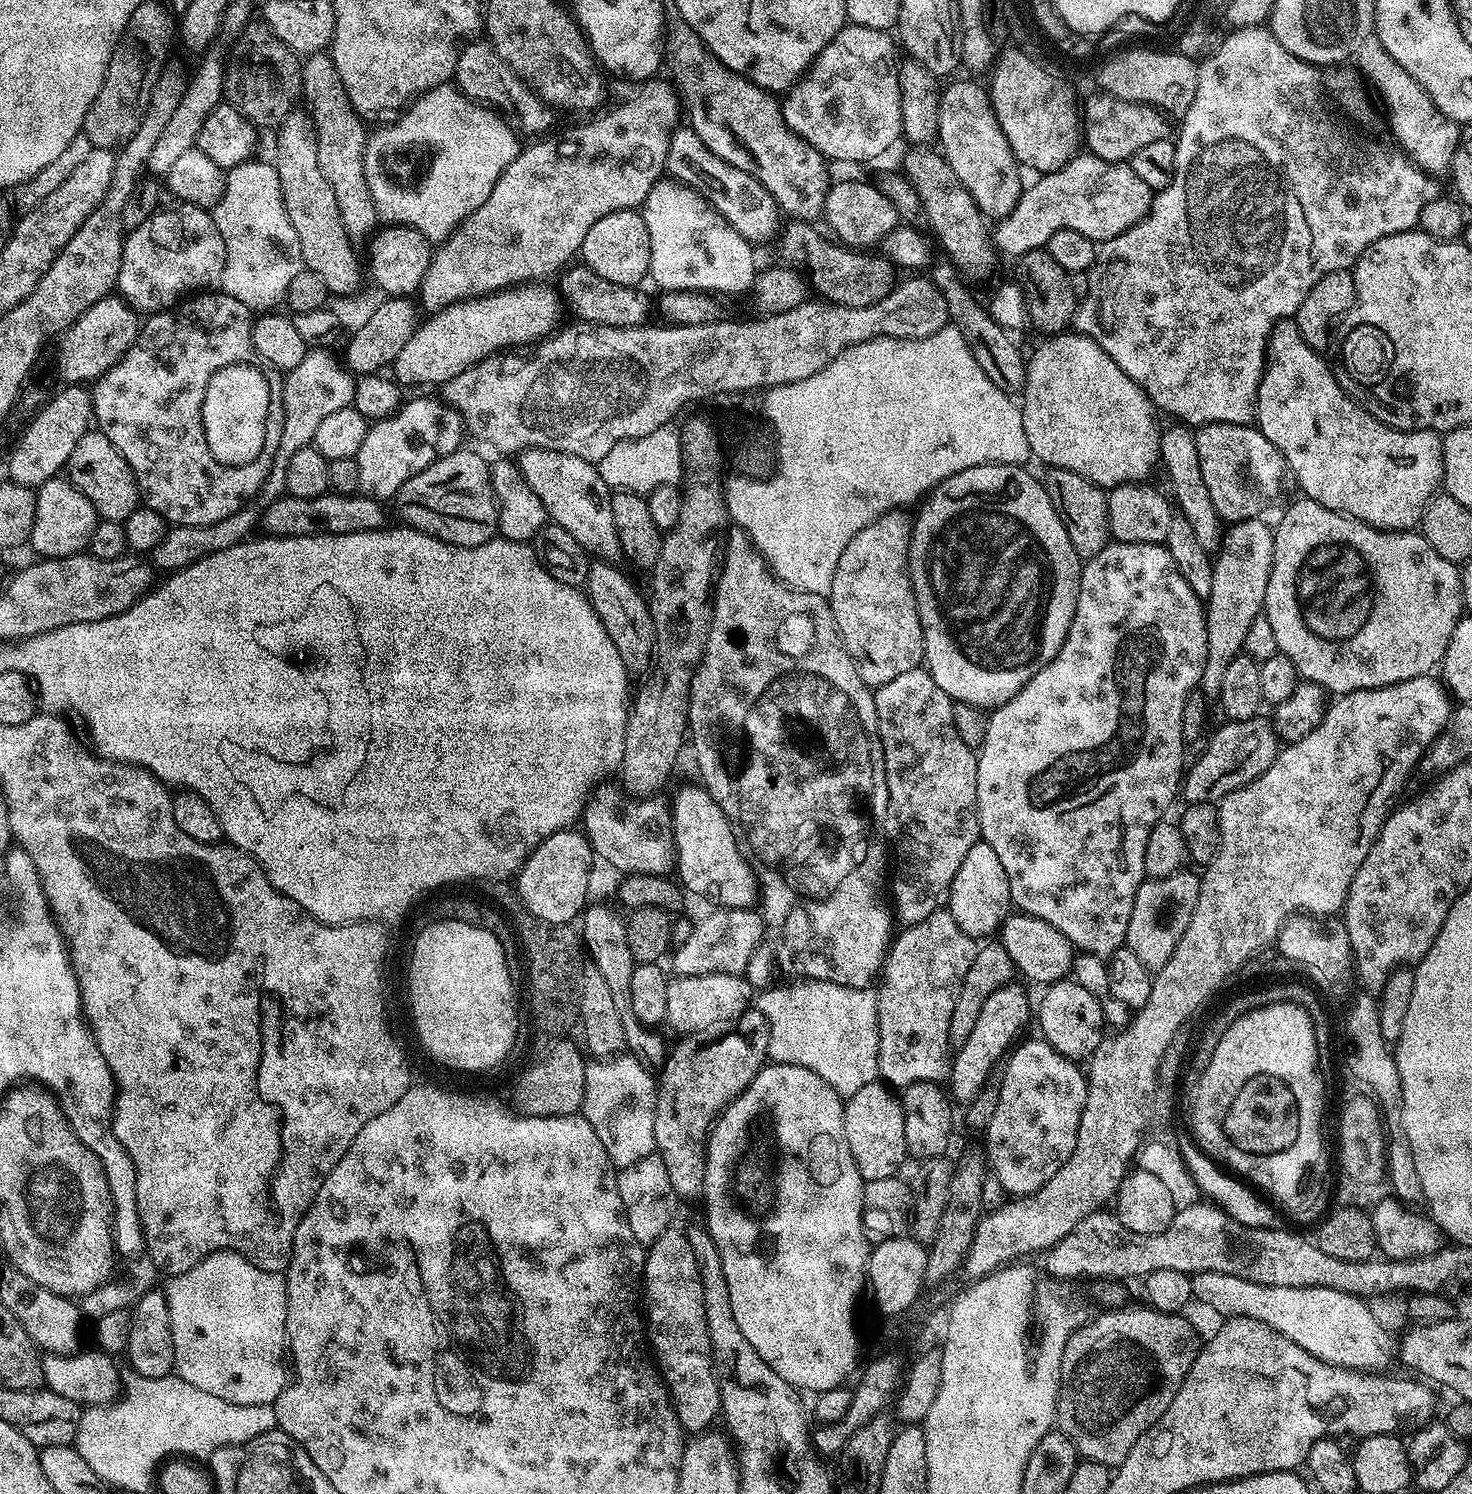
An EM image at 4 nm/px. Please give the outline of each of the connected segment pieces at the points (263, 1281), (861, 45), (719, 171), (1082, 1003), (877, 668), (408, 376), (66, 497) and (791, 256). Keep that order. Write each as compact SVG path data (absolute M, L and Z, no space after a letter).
M215 1252L199 1260L190 1270L171 1277L167 1281L166 1295L168 1309L170 1310L170 1334L174 1338L174 1362L176 1363L175 1375L182 1377L191 1386L196 1386L215 1397L222 1398L224 1402L237 1404L238 1406L262 1406L263 1404L275 1405L276 1399L282 1394L285 1384L289 1383L290 1372L284 1369L286 1364L286 1345L288 1343L288 1331L286 1330L286 1314L288 1313L288 1299L286 1298L286 1282L279 1272L267 1272L258 1266L254 1266L238 1252Z
M851 22L845 23L843 30L820 52L815 63L804 74L803 78L798 80L783 97L782 107L786 126L791 132L802 137L810 146L814 146L814 150L818 150L832 162L835 162L835 160L872 160L875 156L880 156L883 152L890 151L892 143L896 139L899 141L902 136L902 110L900 109L900 87L898 86L900 60L898 55L896 56L896 48L898 50L898 44L891 31L882 28L871 28L870 26L858 26Z
M690 126L677 127L673 132L666 172L676 183L685 184L706 198L706 202L710 202L710 206L714 206L714 210L718 210L718 214L722 214L722 218L726 218L726 222L742 234L742 238L757 242L768 240L772 235L773 239L777 235L782 224L782 213L770 190L766 190L758 178L746 174L746 170L738 170L738 166L730 166L730 162L718 158L718 154L714 154L714 150L710 150Z
M1071 978L1047 985L1043 992L1044 997L1041 998L1040 1004L1038 1000L1039 1035L1048 1041L1051 1048L1067 1056L1069 1060L1087 1061L1094 1054L1094 1050L1098 1050L1106 1035L1101 997L1090 994L1090 990L1078 986L1078 982Z
M907 511L887 512L866 530L850 538L850 546L838 558L834 586L827 602L846 650L856 662L861 678L875 690L881 684L921 667L924 659L924 627L908 577L908 551L913 517Z
M544 282L524 284L491 296L461 301L429 315L428 321L417 327L410 342L402 346L398 358L390 365L391 375L405 389L419 384L445 386L458 378L462 370L472 368L487 356L520 346L516 344L531 345L555 333L561 323L562 297L555 287L548 286Z
M53 478L35 489L36 509L34 510L34 528L30 548L33 548L40 558L55 558L58 556L75 556L83 553L90 542L90 534L94 534L94 526L98 519L94 506L86 494L82 494L66 478Z
M796 218L788 223L783 225L778 236L780 256L784 259L781 261L788 268L802 274L811 291L813 288L816 291L813 293L819 299L827 300L829 304L841 304L851 308L874 306L874 302L882 302L882 298L886 298L886 294L890 294L896 287L897 269L885 255L872 256L876 254L853 250L827 235L824 237L815 228L815 223L806 220Z

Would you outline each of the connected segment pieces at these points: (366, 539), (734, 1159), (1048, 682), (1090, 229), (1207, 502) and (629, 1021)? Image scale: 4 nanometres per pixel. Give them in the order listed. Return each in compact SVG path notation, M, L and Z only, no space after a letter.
M385 526L385 527L382 527L382 528L379 528L379 529L378 529L378 530L374 530L374 531L373 531L373 532L355 532L355 533L354 533L354 534L324 534L324 535L323 535L323 536L274 536L274 535L271 535L271 534L263 534L263 535L264 535L264 536L260 536L260 535L257 535L257 536L256 536L256 537L255 537L255 538L249 538L249 539L247 539L247 540L243 540L243 542L241 542L241 544L235 544L235 545L234 545L234 546L230 546L230 550L218 550L218 554L210 554L210 555L209 555L209 556L204 556L204 557L203 557L203 558L201 558L201 560L196 560L196 561L194 561L194 563L193 563L193 564L191 564L191 565L190 565L190 566L186 566L186 567L185 567L185 568L183 568L183 569L182 569L182 571L181 571L181 572L174 572L174 573L171 573L171 575L169 575L169 576L168 576L168 577L167 577L167 579L165 579L165 580L168 580L168 581L166 581L166 582L165 582L165 584L160 584L160 583L157 583L157 584L156 584L156 585L155 585L155 587L153 587L153 588L152 588L152 589L151 589L151 590L149 590L149 591L147 591L147 592L145 592L145 593L144 593L144 595L143 595L143 596L141 596L141 597L140 597L140 599L138 599L138 600L135 600L135 602L133 602L133 603L132 603L132 605L130 605L130 606L129 606L129 607L128 607L128 608L126 608L126 609L124 609L124 610L122 610L122 611L121 611L121 612L118 612L118 613L116 613L116 614L114 614L114 615L113 615L113 616L110 616L110 617L108 617L108 618L102 618L102 619L101 619L101 620L99 620L99 621L98 621L98 622L78 622L78 623L77 623L77 624L71 624L71 625L70 625L70 626L62 626L62 627L61 627L61 628L59 628L59 629L58 629L58 630L50 630L50 631L49 631L49 632L41 632L41 633L40 633L40 635L39 635L39 637L38 637L38 638L33 638L33 639L30 639L30 640L26 640L26 641L23 641L23 646L24 646L24 648L23 648L23 649L22 649L22 650L21 650L21 651L20 651L20 653L19 653L19 654L18 654L18 672L22 672L22 673L24 673L24 675L25 675L25 676L27 676L27 677L28 677L28 679L29 679L29 681L31 681L31 683L32 683L32 684L33 684L33 685L34 685L34 691L35 691L35 693L36 693L36 695L37 695L37 697L38 697L38 700L39 700L39 703L40 703L40 704L41 704L41 705L43 705L43 707L44 707L44 704L45 704L45 706L46 706L46 707L48 707L48 708L45 708L45 709L47 709L47 711L48 711L48 712L49 712L49 713L52 713L52 714L68 714L68 713L64 713L64 712L68 712L68 711L72 711L72 712L73 712L73 714L74 714L74 715L76 715L76 716L81 716L81 718L82 718L82 719L84 719L84 724L85 724L85 726L86 726L86 727L88 727L88 736L89 736L89 738L90 738L90 739L92 739L92 744L93 744L93 746L92 746L92 745L91 745L91 747L92 747L92 748L93 748L93 749L94 749L94 752L95 752L95 755L97 755L97 756L99 756L99 757L100 757L100 759L102 759L102 760L112 760L112 761L113 761L113 762L115 762L115 764L133 764L133 765L134 765L134 767L135 767L135 768L145 768L145 769L146 769L146 771L147 771L147 772L149 772L149 774L151 774L151 775L152 775L152 776L156 776L156 777L157 777L157 778L159 778L159 779L160 779L160 780L161 780L161 781L162 781L162 783L163 783L163 784L167 784L167 785L169 785L169 786L171 786L171 787L172 787L172 788L173 788L173 789L176 789L176 790L187 790L187 791L189 791L189 792L196 792L196 793L197 793L197 794L198 794L198 795L199 795L199 796L200 796L200 797L202 797L202 798L203 798L203 799L204 799L204 801L206 801L206 803L208 803L208 805L209 805L209 806L211 806L211 808L212 808L212 809L213 809L213 810L214 810L214 814L215 814L215 815L216 815L216 816L217 816L217 817L218 817L218 819L219 819L219 820L220 820L220 825L221 825L221 826L222 826L222 830L223 830L223 831L224 831L224 840L225 840L225 841L227 841L227 843L229 843L229 844L231 844L231 845L232 845L232 847L233 847L233 848L239 848L239 849L240 849L240 851L242 851L242 852L247 852L247 853L248 853L248 855L249 855L249 856L251 856L251 857L252 857L252 859L254 859L254 860L257 860L257 862L259 862L259 863L260 863L260 869L261 869L261 870L263 870L263 872L264 872L264 873L265 873L265 874L266 874L266 878L267 878L267 879L268 879L268 881L270 881L270 883L271 883L271 884L272 884L272 885L273 885L273 886L275 886L275 888L277 888L277 889L278 889L278 890L279 890L279 891L280 891L280 893L282 893L282 894L283 894L283 895L284 895L284 896L285 896L285 897L286 897L286 898L290 898L290 899L291 899L291 900L293 900L293 901L294 901L294 902L298 902L298 906L302 906L302 910L303 910L303 911L304 911L304 912L306 912L306 913L308 913L308 915L310 915L310 916L313 916L313 917L314 917L314 919L315 919L315 920L320 920L320 921L321 921L321 922L322 922L322 923L324 923L324 924L341 924L341 923L342 923L342 921L344 921L344 920L356 920L356 916L373 916L373 918L374 918L374 919L376 919L376 921L377 921L377 920L379 920L379 919L380 919L380 918L382 918L382 917L384 917L384 916L385 916L385 914L391 914L391 915L395 915L395 914L396 914L396 912L400 912L400 908L404 908L404 904L408 904L408 901L407 901L407 900L412 900L412 896L416 896L416 892L420 892L420 888L425 888L425 889L427 889L427 888L428 888L428 885L431 885L431 884L434 884L434 885L435 885L435 886L438 886L438 887L439 887L439 888L441 888L441 889L443 889L443 888L444 888L444 887L445 887L445 886L449 886L449 885L451 885L451 884L458 884L458 883L460 883L460 882L461 882L461 881L476 881L476 880L499 880L499 879L500 879L500 878L501 878L501 876L505 876L505 877L506 877L506 876L509 876L509 875L510 875L510 874L514 874L514 873L515 873L515 872L518 872L518 871L519 871L519 870L520 870L520 867L521 867L521 866L522 866L522 865L524 865L524 863L526 863L526 861L528 861L528 855L530 855L530 854L531 854L531 853L532 853L532 851L533 851L533 850L534 850L534 849L536 849L536 848L537 848L537 847L538 847L538 846L539 846L539 845L540 845L540 843L541 843L541 842L543 842L543 841L544 841L544 840L545 840L545 838L547 838L547 837L548 837L548 836L549 836L549 835L550 835L550 834L554 834L554 833L555 833L555 832L563 832L563 831L565 831L565 830L568 830L568 829L571 829L571 828L572 828L572 827L573 827L573 825L575 825L575 824L572 824L572 823L574 823L574 822L575 822L575 820L576 820L576 823L577 823L577 821L579 821L579 820L580 820L580 819L581 819L581 816L582 816L582 813L583 813L583 810L584 810L584 806L585 806L585 803L586 803L586 801L587 801L587 799L588 799L588 797L589 797L589 796L591 796L591 794L592 794L592 789L593 789L593 788L595 788L595 787L596 787L596 785L597 785L597 783L598 783L598 781L599 781L599 780L600 780L600 779L601 779L601 778L604 778L604 777L607 777L607 776L604 776L604 775L606 775L606 774L607 774L607 772L612 772L612 771L613 771L613 772L614 772L614 773L615 773L615 772L616 772L616 771L617 771L617 769L619 769L619 766L620 766L620 763L621 763L621 762L622 762L622 750L623 750L623 749L624 749L624 743L625 743L625 742L626 742L626 722L627 722L627 721L628 721L628 713L629 713L629 711L630 711L630 688L629 688L629 692L628 692L628 680L630 680L630 673L628 673L628 671L627 671L627 670L626 670L626 666L625 666L625 665L624 665L624 663L623 663L623 662L622 662L622 658L621 658L621 656L620 656L620 655L619 655L619 654L618 654L618 650L617 650L617 648L615 648L615 646L614 646L614 642L610 642L610 634L606 634L606 626L602 626L602 622L601 622L601 621L600 621L600 619L599 619L599 618L598 618L598 614L594 614L594 610L593 610L593 609L592 609L592 604L591 604L591 603L590 603L590 601L589 601L589 600L588 600L588 598L587 598L587 595L585 595L585 593L584 593L584 592L583 592L583 591L581 591L581 589L580 589L580 588L571 588L571 587L570 587L570 586L566 586L566 585L565 585L565 584L563 584L563 583L562 583L562 582L558 582L558 578L554 578L554 577L553 577L553 576L552 576L552 575L550 575L550 574L549 574L549 573L548 573L548 572L547 572L547 570L545 570L545 568L544 568L544 567L543 567L543 566L542 566L542 565L541 565L541 564L540 564L540 559L539 559L539 558L538 558L538 557L537 557L537 556L536 556L536 549L535 549L535 547L533 547L533 545L532 545L532 544L531 544L531 543L526 543L526 544L519 544L519 543L518 543L518 542L514 542L514 541L513 541L513 540L505 540L505 539L503 539L503 538L497 538L497 539L494 539L494 540L491 540L491 541L490 541L490 542L486 542L486 543L485 543L485 544L483 544L483 545L482 545L482 546L474 546L474 547L473 547L473 548L463 548L463 547L462 547L462 546L458 546L458 545L457 545L457 544L448 544L448 543L446 543L446 541L444 541L444 540L439 540L439 538L438 538L438 537L437 537L437 536L427 536L427 534L426 534L426 533L424 533L424 532L419 532L419 530L417 530L417 529L416 529L416 528L410 528L410 527L407 527L407 526L399 526L399 527L400 527L400 528L391 528L391 526Z
M773 1062L765 1063L760 1069L760 1073L752 1079L748 1084L748 1089L740 1096L736 1096L731 1100L724 1111L716 1117L716 1121L712 1124L712 1130L708 1133L706 1141L706 1174L704 1175L704 1191L702 1193L702 1201L704 1200L704 1212L708 1215L706 1219L706 1227L708 1232L714 1238L714 1246L718 1246L718 1254L722 1254L722 1270L726 1274L726 1286L730 1289L730 1307L734 1309L734 1319L738 1321L738 1326L742 1326L742 1335L745 1336L746 1342L750 1342L750 1346L754 1346L754 1350L758 1350L758 1358L762 1358L762 1362L766 1362L766 1366L770 1366L776 1373L784 1379L788 1384L797 1390L805 1390L809 1388L812 1394L819 1394L830 1390L831 1388L841 1387L845 1383L844 1380L852 1372L852 1367L856 1364L856 1351L860 1348L860 1340L856 1337L856 1299L860 1296L860 1291L866 1288L866 1273L868 1271L868 1253L870 1251L869 1237L863 1224L863 1190L865 1181L860 1177L858 1166L854 1162L854 1154L850 1154L850 1142L846 1142L846 1122L844 1121L845 1101L834 1089L830 1087L822 1078L814 1072L814 1070L803 1068L800 1065L776 1064Z
M1121 540L1110 542L1105 548L1098 550L1098 554L1094 554L1094 558L1083 561L1080 570L1080 589L1078 590L1078 602L1074 610L1074 618L1070 622L1070 630L1066 634L1066 642L1062 642L1058 654L1054 654L1054 658L1050 662L1046 662L1046 666L1042 666L1042 670L1038 670L1038 674L1034 674L1034 678L1030 678L1030 682L1026 682L1026 686L1022 686L1022 690L1018 690L1018 694L1014 694L1014 698L1010 698L1010 702L991 709L988 716L986 738L982 742L980 749L978 749L976 757L976 765L978 766L978 814L980 815L980 834L983 843L988 844L990 850L994 850L994 854L998 854L998 859L1002 861L1002 867L1006 870L1006 878L1010 878L1010 898L1013 905L1023 915L1037 916L1038 918L1042 918L1042 922L1050 922L1050 926L1054 926L1054 930L1066 934L1066 938L1072 943L1073 949L1090 952L1101 958L1107 958L1112 955L1114 950L1125 947L1126 930L1130 926L1130 914L1134 910L1134 894L1138 894L1138 886L1146 879L1144 875L1146 838L1150 838L1152 827L1159 820L1165 819L1167 812L1164 811L1175 800L1178 800L1178 793L1182 788L1182 777L1186 771L1186 759L1184 760L1186 745L1182 738L1182 710L1186 706L1188 696L1191 692L1197 691L1200 679L1204 673L1204 667L1206 666L1206 654L1208 651L1206 650L1205 615L1205 605L1194 594L1194 590L1190 590L1189 584L1186 583L1186 578L1182 578L1182 574L1178 574L1178 566L1174 566L1174 558L1170 558L1168 547L1164 544L1147 544L1146 542L1122 542Z
M1077 154L1070 162L1066 162L1066 166L1058 171L1043 173L1036 180L1032 186L1027 185L1021 191L1016 208L1010 215L1003 217L997 223L997 228L993 229L993 245L1001 255L1018 258L1030 250L1043 248L1060 230L1078 230L1078 234L1086 234L1086 238L1103 242L1130 230L1130 226L1138 223L1152 209L1154 189L1146 186L1146 182L1142 182L1142 178L1134 174L1132 165L1128 162L1115 164L1091 154Z
M1172 422L1168 429L1165 427L1160 434L1159 463L1162 468L1164 464L1164 472L1168 475L1169 482L1172 483L1170 496L1178 509L1179 515L1185 516L1190 522L1190 526L1194 526L1194 535L1197 536L1198 543L1208 553L1212 554L1222 544L1222 521L1219 514L1215 512L1214 503L1211 502L1205 479L1202 478L1196 435L1197 433L1183 422Z
M591 903L583 912L580 918L580 935L583 947L587 954L597 959L597 963L601 968L602 976L604 976L604 985L610 991L610 998L617 1007L619 1017L622 1018L622 1026L626 1033L627 1049L651 1067L659 1067L663 1065L668 1048L663 1040L651 1030L647 1025L638 1022L637 1016L633 1014L630 1006L631 995L631 975L635 968L635 960L633 951L630 950L628 925L625 917L621 916L610 906L606 904Z

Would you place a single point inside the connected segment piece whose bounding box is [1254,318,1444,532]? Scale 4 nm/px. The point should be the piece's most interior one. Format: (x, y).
(1344, 459)

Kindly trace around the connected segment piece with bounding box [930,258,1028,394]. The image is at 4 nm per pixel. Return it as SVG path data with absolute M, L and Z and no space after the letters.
M948 258L942 260L941 264L936 262L931 265L930 278L946 298L951 323L964 335L974 358L978 358L978 366L982 366L986 378L990 378L990 382L994 382L998 390L1009 394L1023 393L1024 384L1027 382L1028 365L1025 353L1020 353L1019 346L1012 341L1013 333L1003 328L985 305L983 308L976 302L967 286L963 284L965 281L956 265Z

